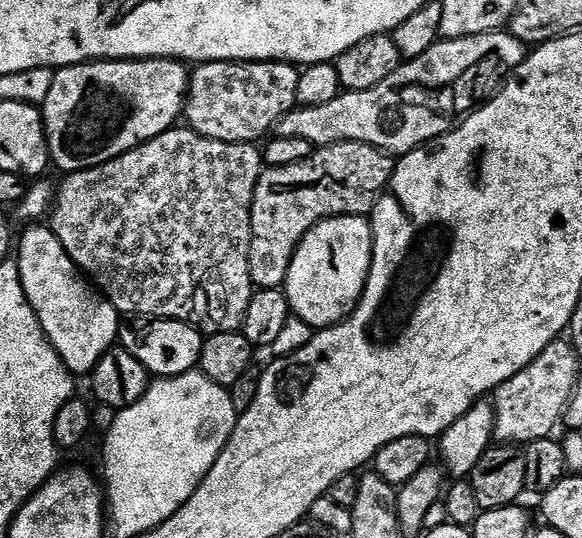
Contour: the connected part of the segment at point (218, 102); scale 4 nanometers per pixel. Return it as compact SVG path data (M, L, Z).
M201 63L188 80L188 100L183 118L187 126L202 137L227 143L256 143L271 132L287 111L297 106L300 71L290 63Z

